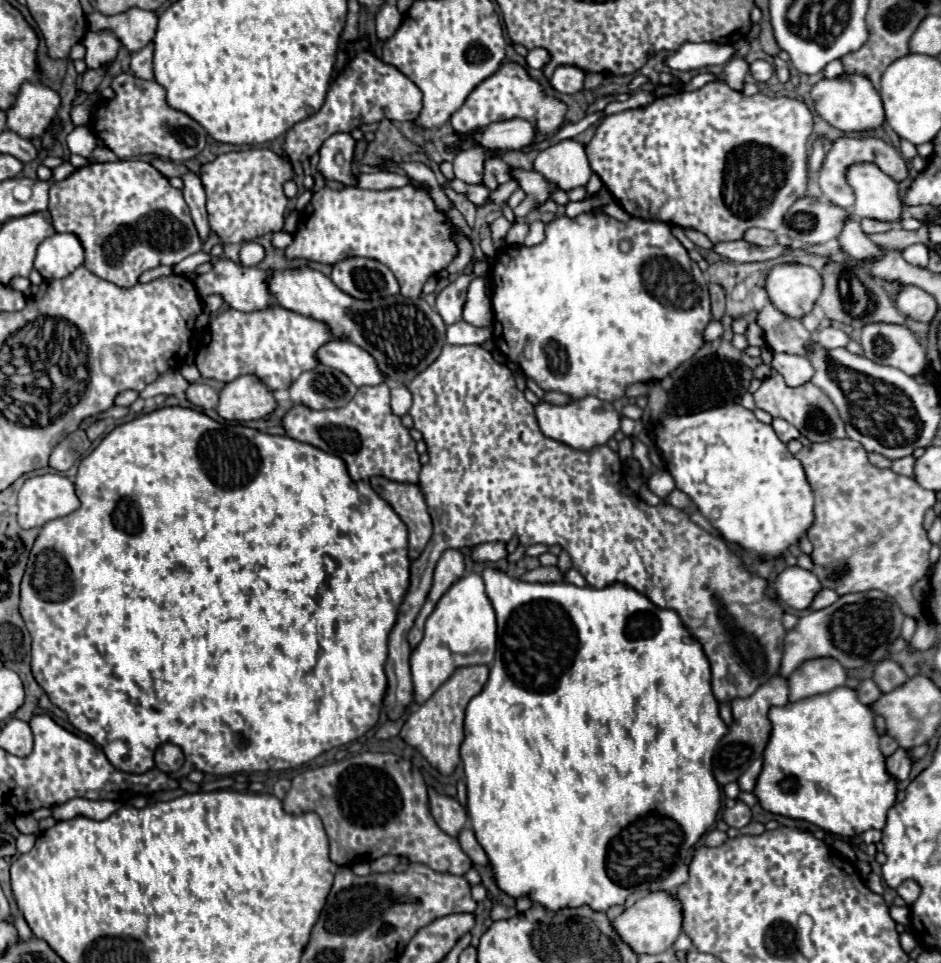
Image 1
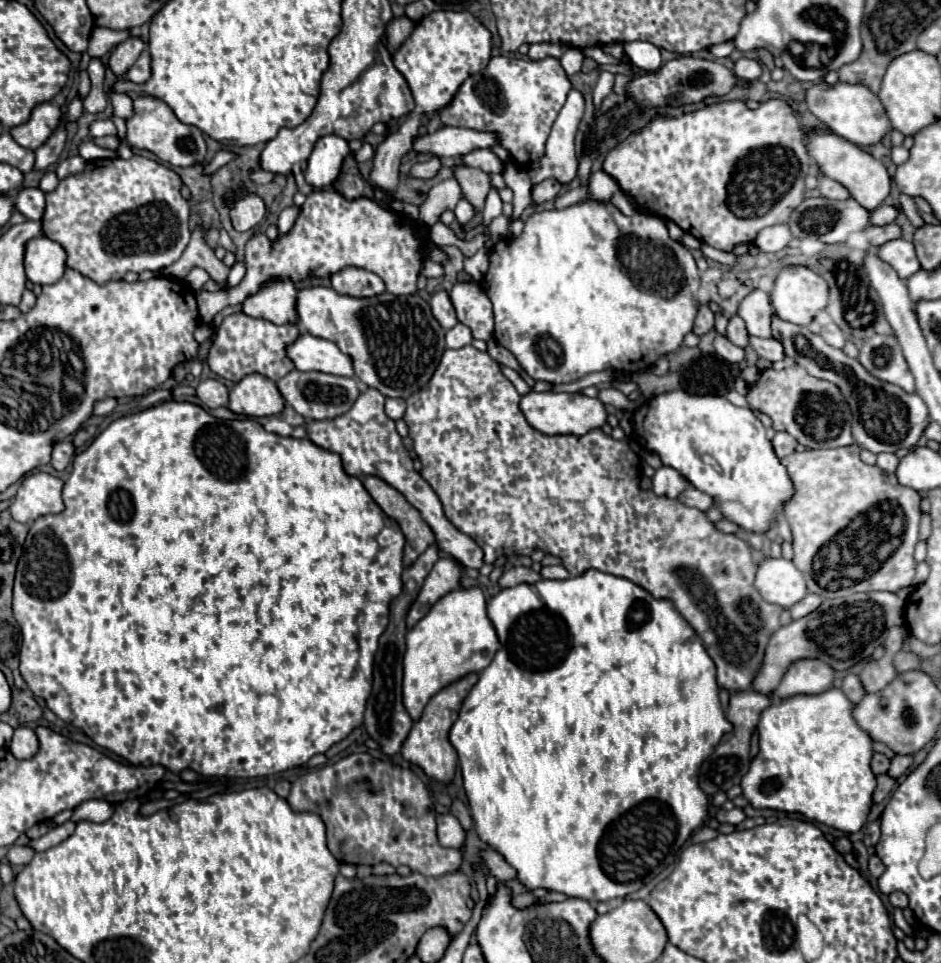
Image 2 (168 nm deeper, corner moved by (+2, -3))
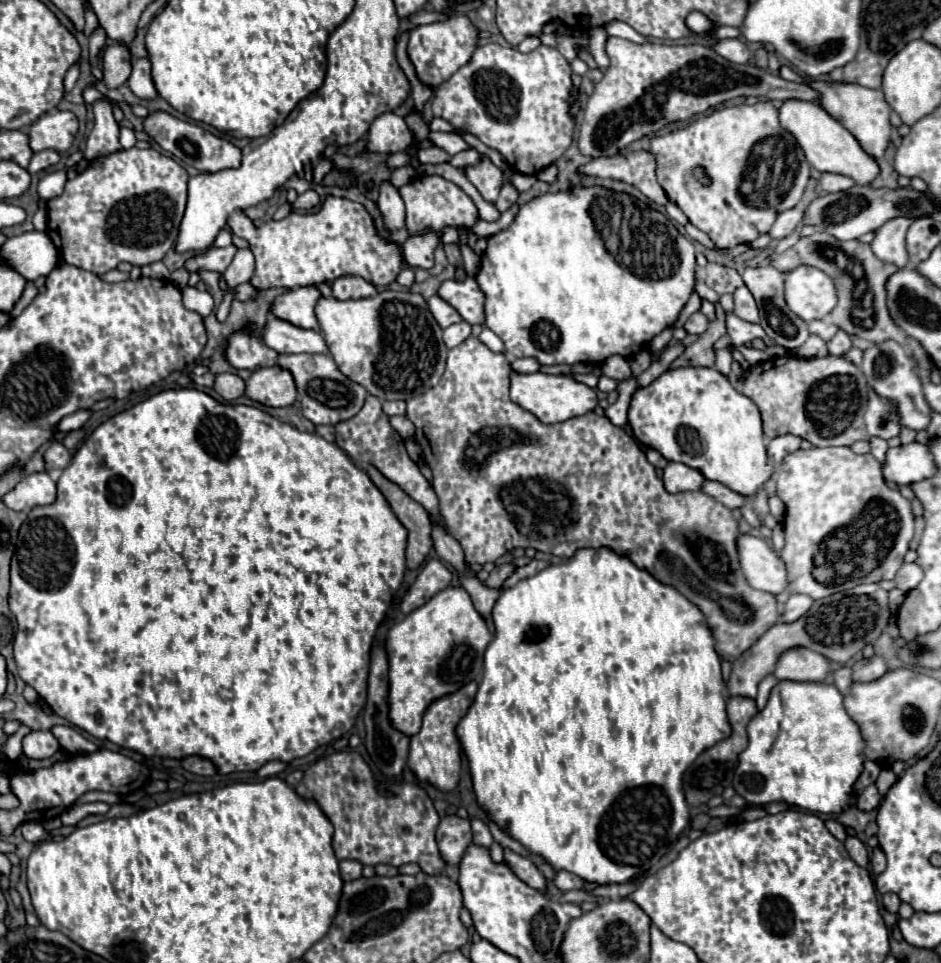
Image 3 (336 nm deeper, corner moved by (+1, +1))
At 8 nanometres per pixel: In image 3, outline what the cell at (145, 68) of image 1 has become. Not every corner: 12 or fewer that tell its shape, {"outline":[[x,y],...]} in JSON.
{"outline":[[151,61],[133,63],[127,85],[141,99],[157,97]]}

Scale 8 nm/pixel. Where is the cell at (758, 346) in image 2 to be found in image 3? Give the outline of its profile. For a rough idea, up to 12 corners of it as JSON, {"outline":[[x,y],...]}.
{"outline":[[727,315],[727,333],[735,347],[753,339],[769,343],[761,325]]}

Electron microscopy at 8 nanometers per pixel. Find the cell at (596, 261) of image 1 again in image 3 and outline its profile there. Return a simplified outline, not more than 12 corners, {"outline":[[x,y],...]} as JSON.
{"outline":[[603,187],[487,239],[485,325],[541,365],[635,357],[695,247]]}

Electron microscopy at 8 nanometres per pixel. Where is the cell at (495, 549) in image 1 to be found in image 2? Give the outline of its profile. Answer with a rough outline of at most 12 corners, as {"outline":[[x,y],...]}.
{"outline":[[368,387],[336,419],[308,421],[308,439],[354,477],[398,489],[464,567],[482,549],[446,519],[414,469],[384,395]]}

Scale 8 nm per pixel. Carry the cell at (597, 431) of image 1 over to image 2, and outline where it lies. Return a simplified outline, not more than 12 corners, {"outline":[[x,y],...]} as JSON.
{"outline":[[530,391],[526,421],[546,435],[584,435],[606,423],[600,399]]}

